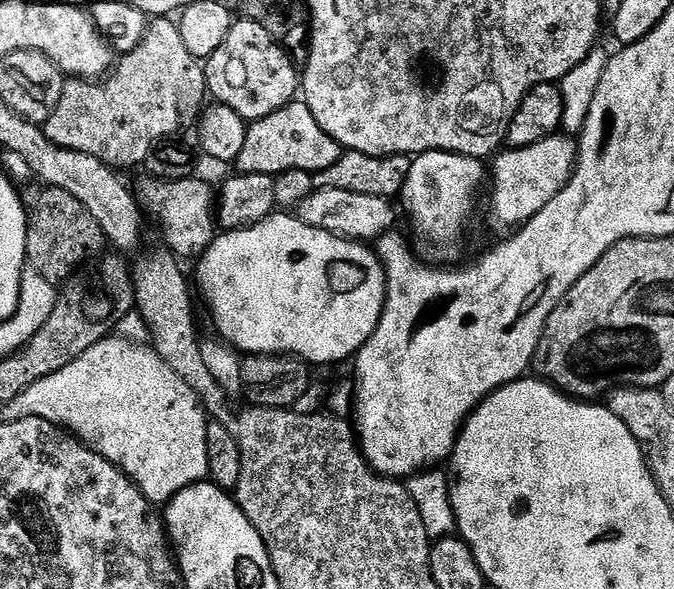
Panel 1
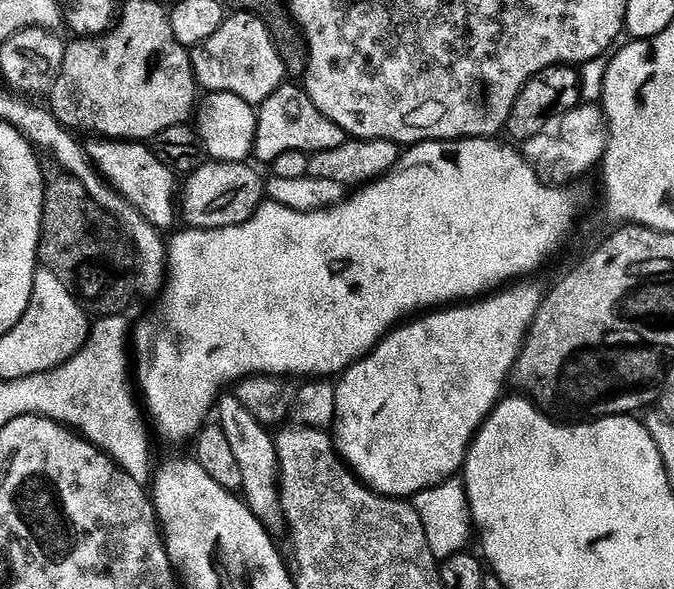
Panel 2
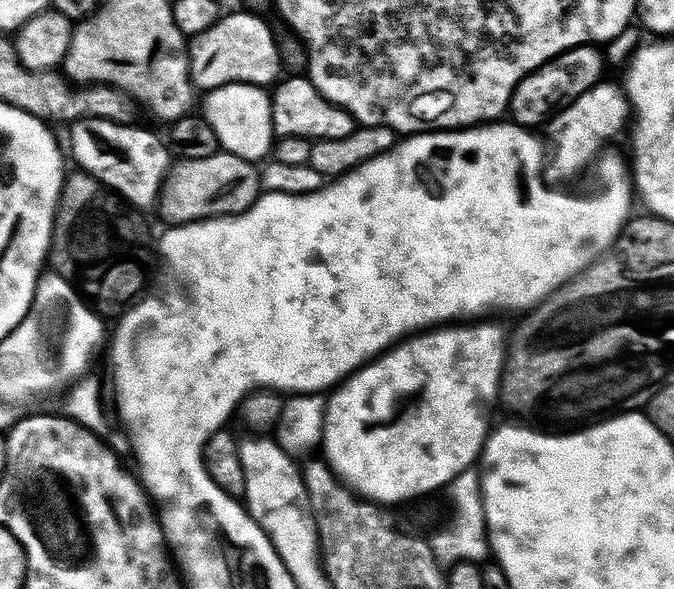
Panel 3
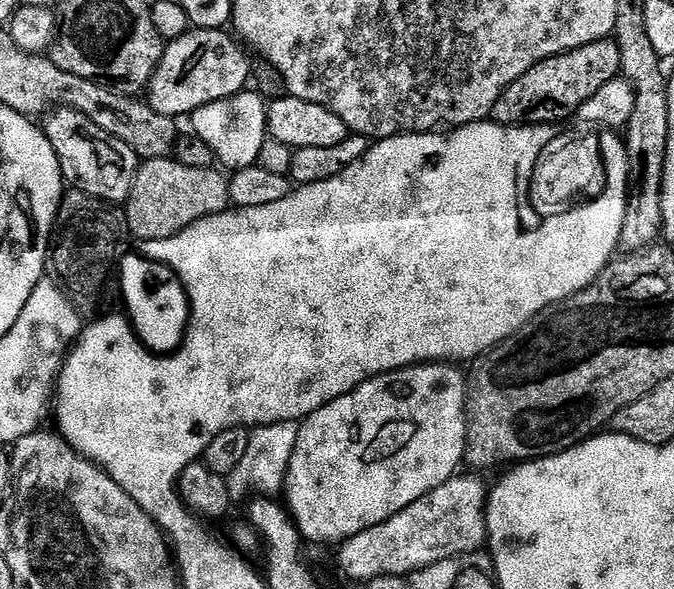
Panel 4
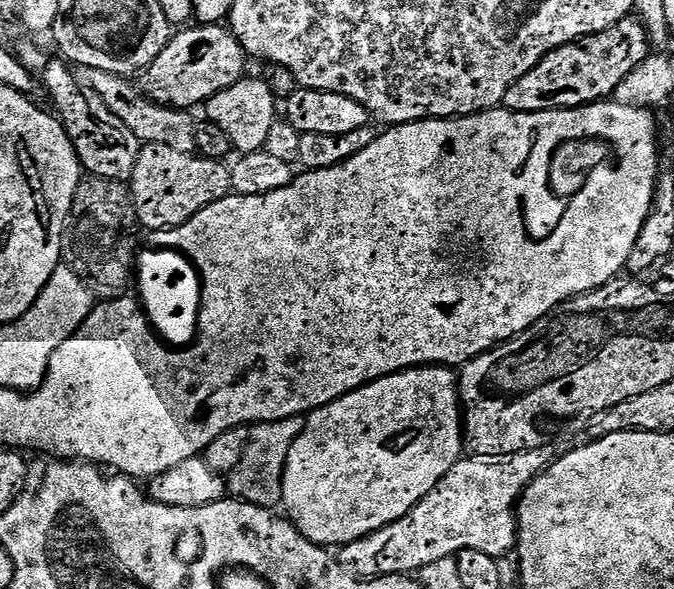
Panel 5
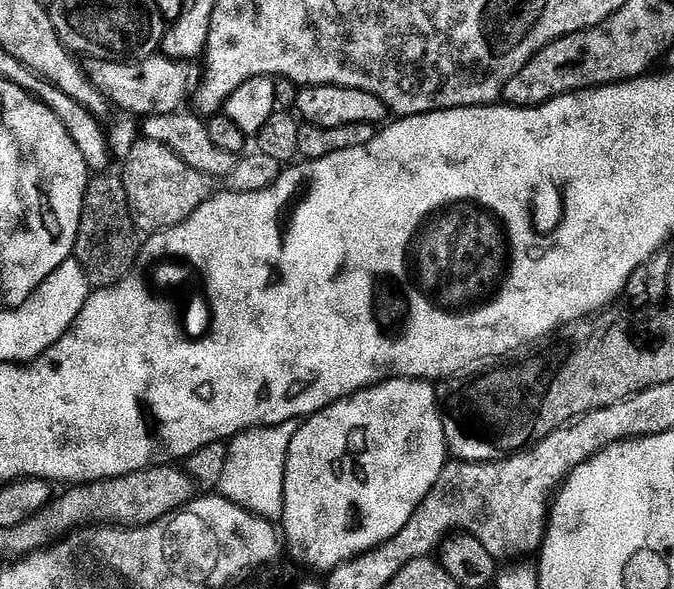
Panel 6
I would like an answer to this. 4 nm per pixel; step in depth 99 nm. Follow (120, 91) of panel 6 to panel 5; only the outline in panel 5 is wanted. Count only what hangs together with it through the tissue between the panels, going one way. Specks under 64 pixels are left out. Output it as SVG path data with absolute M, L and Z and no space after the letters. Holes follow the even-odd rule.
M220 24L192 27L188 26L177 31L162 50L162 54L158 54L158 58L154 58L152 65L143 73L144 90L142 88L142 92L152 103L162 104L165 108L192 110L195 109L195 104L203 105L220 91L224 91L245 79L244 60L246 61L246 53L227 27Z

